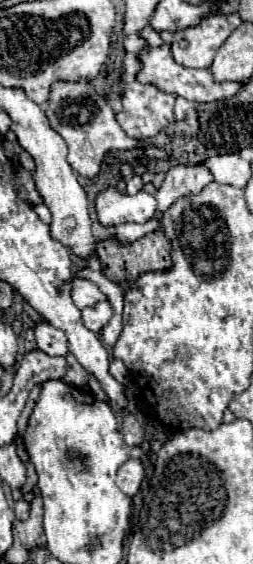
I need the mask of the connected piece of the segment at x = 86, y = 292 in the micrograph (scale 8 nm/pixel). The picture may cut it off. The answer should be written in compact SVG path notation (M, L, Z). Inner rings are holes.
M73 276L73 282L71 282L71 298L75 302L77 308L85 308L85 306L93 306L97 304L99 300L105 300L105 296L101 294L101 290L97 288L97 284L93 284L91 280L85 280L85 278L77 278Z

